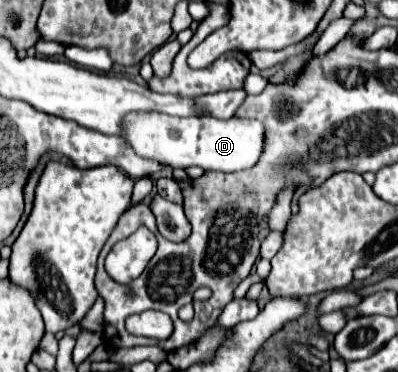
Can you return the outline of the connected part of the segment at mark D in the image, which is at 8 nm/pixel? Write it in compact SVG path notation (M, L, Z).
M128 112L120 124L120 138L124 138L130 148L148 160L158 160L172 168L200 166L202 170L218 172L238 172L252 168L258 162L264 126L258 120L248 118L174 118L160 112Z

